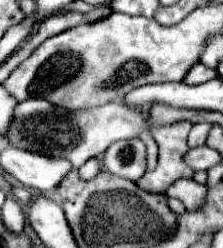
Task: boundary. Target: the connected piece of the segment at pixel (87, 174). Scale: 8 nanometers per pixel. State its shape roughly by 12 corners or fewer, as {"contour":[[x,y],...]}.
{"contour":[[96,158],[88,160],[80,172],[80,178],[92,180],[101,170]]}

